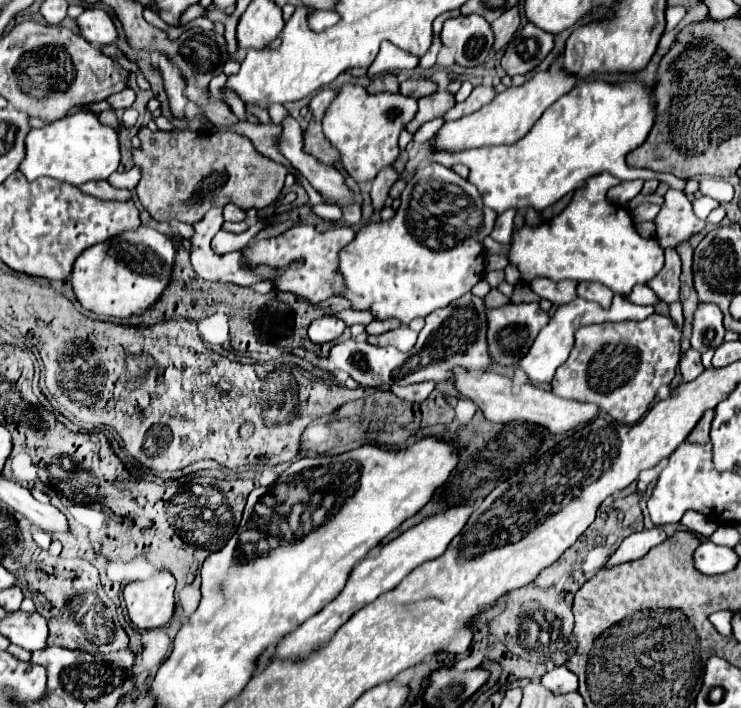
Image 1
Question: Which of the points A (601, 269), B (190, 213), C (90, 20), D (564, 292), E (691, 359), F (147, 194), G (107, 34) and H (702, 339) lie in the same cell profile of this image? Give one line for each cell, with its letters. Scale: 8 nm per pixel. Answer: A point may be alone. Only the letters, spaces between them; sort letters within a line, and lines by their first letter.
A
B F
C G
D
E
H

